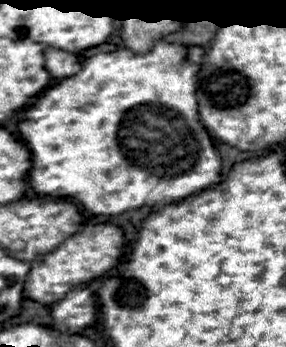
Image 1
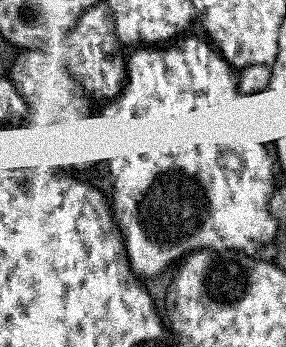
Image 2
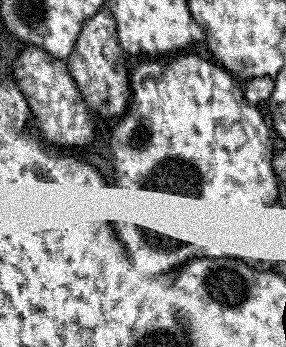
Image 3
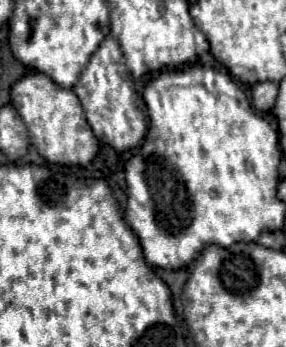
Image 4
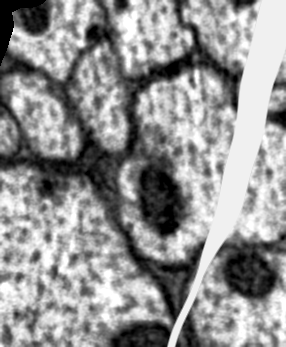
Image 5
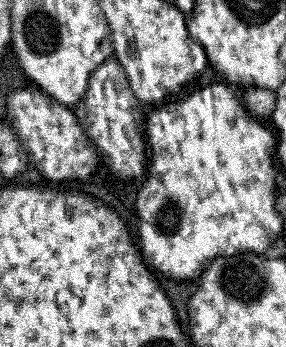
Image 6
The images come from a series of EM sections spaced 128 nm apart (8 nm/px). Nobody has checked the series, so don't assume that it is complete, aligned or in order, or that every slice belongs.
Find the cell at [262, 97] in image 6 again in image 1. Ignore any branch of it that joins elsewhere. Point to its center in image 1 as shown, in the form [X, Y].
[60, 64]

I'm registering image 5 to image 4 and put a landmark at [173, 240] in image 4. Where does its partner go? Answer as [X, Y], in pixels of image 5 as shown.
[168, 238]

